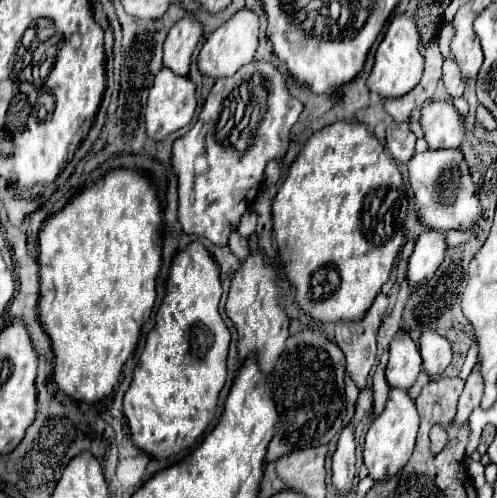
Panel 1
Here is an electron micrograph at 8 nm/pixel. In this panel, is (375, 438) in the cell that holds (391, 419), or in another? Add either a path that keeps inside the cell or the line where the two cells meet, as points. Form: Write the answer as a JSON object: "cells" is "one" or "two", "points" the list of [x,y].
{"cells":"one","points":[[385,428]]}

